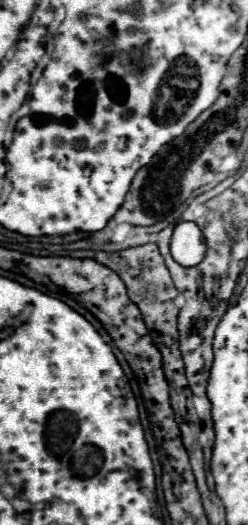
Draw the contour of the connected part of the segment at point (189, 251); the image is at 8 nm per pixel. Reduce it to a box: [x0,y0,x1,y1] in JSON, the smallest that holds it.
[171,221,207,267]

